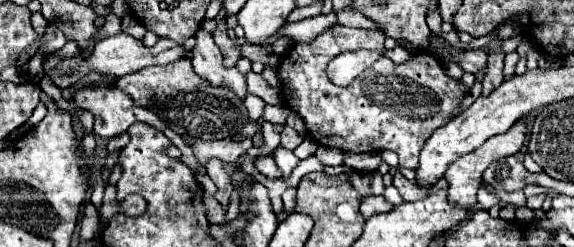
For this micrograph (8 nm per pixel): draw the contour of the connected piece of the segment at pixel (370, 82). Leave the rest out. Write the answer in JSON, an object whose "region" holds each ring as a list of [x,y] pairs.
{"region":[[[333,26],[317,36],[311,44],[297,44],[281,60],[277,74],[283,86],[285,104],[303,118],[307,132],[319,146],[339,148],[343,152],[381,152],[393,150],[399,156],[401,168],[415,170],[419,166],[419,152],[429,136],[445,126],[463,98],[463,86],[445,76],[445,70],[435,54],[417,52],[405,64],[395,64],[387,56],[363,70],[347,88],[329,82],[325,68],[329,60],[345,50],[381,48],[383,32]]]}

